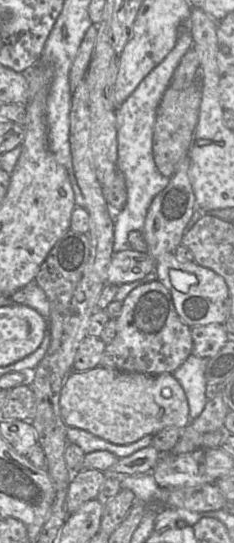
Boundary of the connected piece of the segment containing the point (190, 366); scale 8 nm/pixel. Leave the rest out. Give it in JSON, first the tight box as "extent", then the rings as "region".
{"extent":[172,355,207,420],"region":[[[190,355],[172,374],[182,386],[189,406],[189,416],[194,420],[200,416],[207,403],[205,390],[205,368],[207,359]]]}

